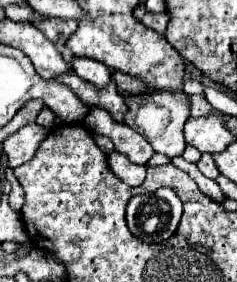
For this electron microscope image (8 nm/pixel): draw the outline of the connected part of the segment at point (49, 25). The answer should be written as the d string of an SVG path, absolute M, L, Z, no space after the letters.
M44 18L42 20L42 32L48 40L54 42L54 46L60 50L60 53L66 62L71 62L73 54L66 48L66 40L76 32L78 22L76 20L60 20L60 18Z

